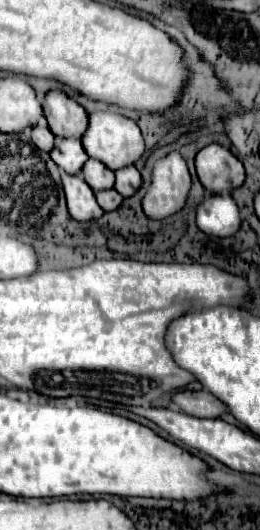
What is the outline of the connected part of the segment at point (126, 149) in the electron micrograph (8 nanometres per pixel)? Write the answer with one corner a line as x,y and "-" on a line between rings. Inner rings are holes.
116,112
88,114
88,128
82,136
82,146
90,158
104,162
110,170
118,170
128,164
134,164
144,154
144,140
142,140
142,134
136,122

